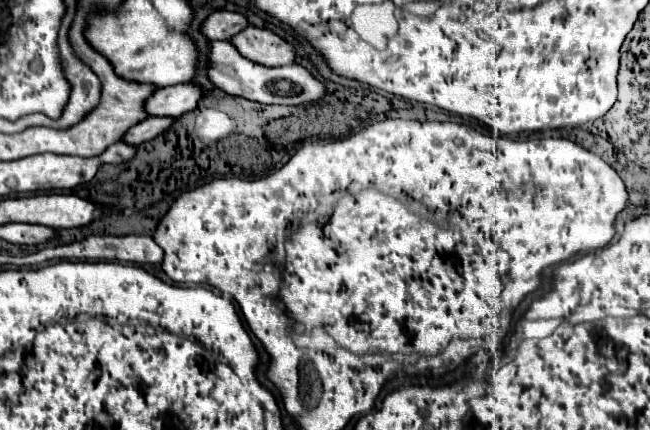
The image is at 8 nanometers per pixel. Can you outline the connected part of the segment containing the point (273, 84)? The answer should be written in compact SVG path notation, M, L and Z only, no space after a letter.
M225 40L209 42L209 70L207 78L215 88L229 96L239 96L245 100L261 102L261 104L303 104L319 100L325 94L325 82L317 80L307 68L289 64L283 68L267 68L255 66L245 58L239 58L239 52Z

